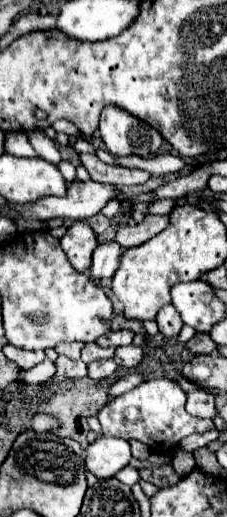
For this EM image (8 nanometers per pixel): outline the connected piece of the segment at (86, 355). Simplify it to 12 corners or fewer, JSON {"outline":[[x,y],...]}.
{"outline":[[85,344],[81,360],[113,358],[115,348],[101,348],[97,344]]}

